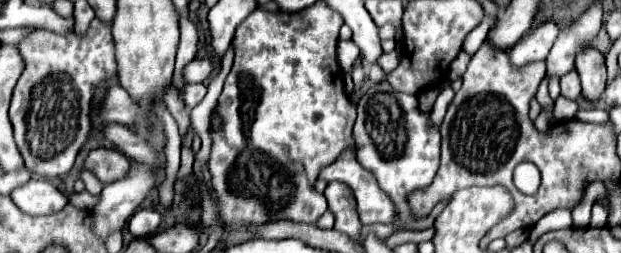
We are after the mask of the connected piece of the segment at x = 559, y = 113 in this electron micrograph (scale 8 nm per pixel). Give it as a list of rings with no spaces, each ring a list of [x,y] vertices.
[[[562,95],[554,101],[554,117],[558,121],[568,121],[574,119],[574,113],[578,111],[578,103],[576,101],[568,101]]]

